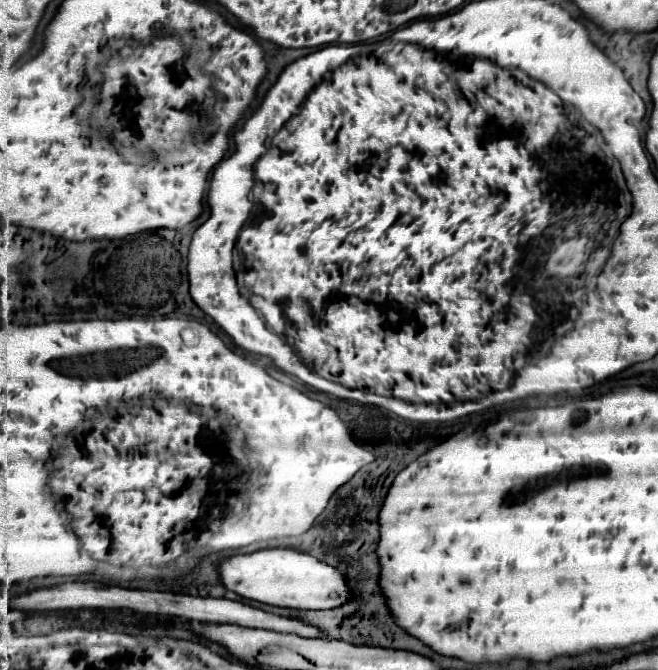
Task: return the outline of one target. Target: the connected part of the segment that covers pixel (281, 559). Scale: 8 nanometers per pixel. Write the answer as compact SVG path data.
M261 549L251 555L235 555L221 561L219 575L223 585L241 597L277 607L331 609L351 599L351 589L339 569L293 549Z

